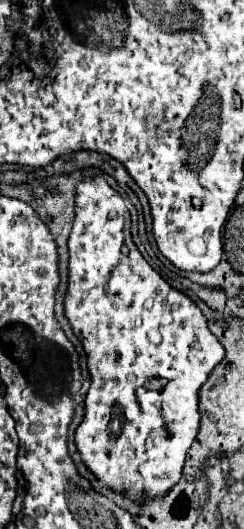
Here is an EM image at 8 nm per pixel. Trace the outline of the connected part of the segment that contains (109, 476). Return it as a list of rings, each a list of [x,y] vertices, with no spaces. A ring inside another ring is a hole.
[[[90,177],[90,179],[82,179],[80,183],[76,183],[76,199],[74,199],[74,205],[76,205],[76,217],[74,217],[74,223],[72,223],[72,231],[70,231],[70,237],[68,237],[68,289],[66,289],[66,295],[64,295],[64,315],[66,319],[70,321],[72,325],[72,331],[80,337],[82,341],[82,347],[84,347],[84,353],[88,357],[88,371],[90,371],[90,389],[86,393],[86,399],[84,399],[84,419],[82,423],[78,425],[76,429],[76,447],[78,447],[78,453],[80,453],[80,459],[84,463],[84,467],[98,479],[100,485],[108,485],[110,489],[118,491],[118,493],[124,493],[126,497],[130,497],[132,501],[136,503],[144,503],[146,497],[148,499],[158,499],[158,497],[164,497],[178,481],[180,481],[180,475],[182,475],[182,469],[184,467],[184,459],[186,459],[186,453],[190,449],[190,445],[194,443],[196,435],[198,435],[198,427],[200,427],[200,409],[198,409],[198,391],[200,387],[208,381],[210,373],[214,371],[214,367],[224,359],[224,347],[222,343],[218,341],[218,337],[208,329],[208,319],[204,317],[204,313],[194,305],[194,301],[190,297],[186,297],[182,291],[170,287],[148,263],[146,259],[142,257],[142,253],[138,251],[138,247],[134,245],[132,241],[132,235],[124,233],[124,223],[126,223],[126,209],[124,209],[124,199],[106,183],[104,177]],[[178,375],[190,375],[190,407],[186,407],[186,403],[182,405],[180,399],[176,397],[168,397],[170,389],[174,387],[174,379]],[[156,377],[164,377],[164,379],[170,379],[168,381],[168,387],[158,393],[158,391],[152,391],[152,389],[146,389],[146,381],[152,381]]]

